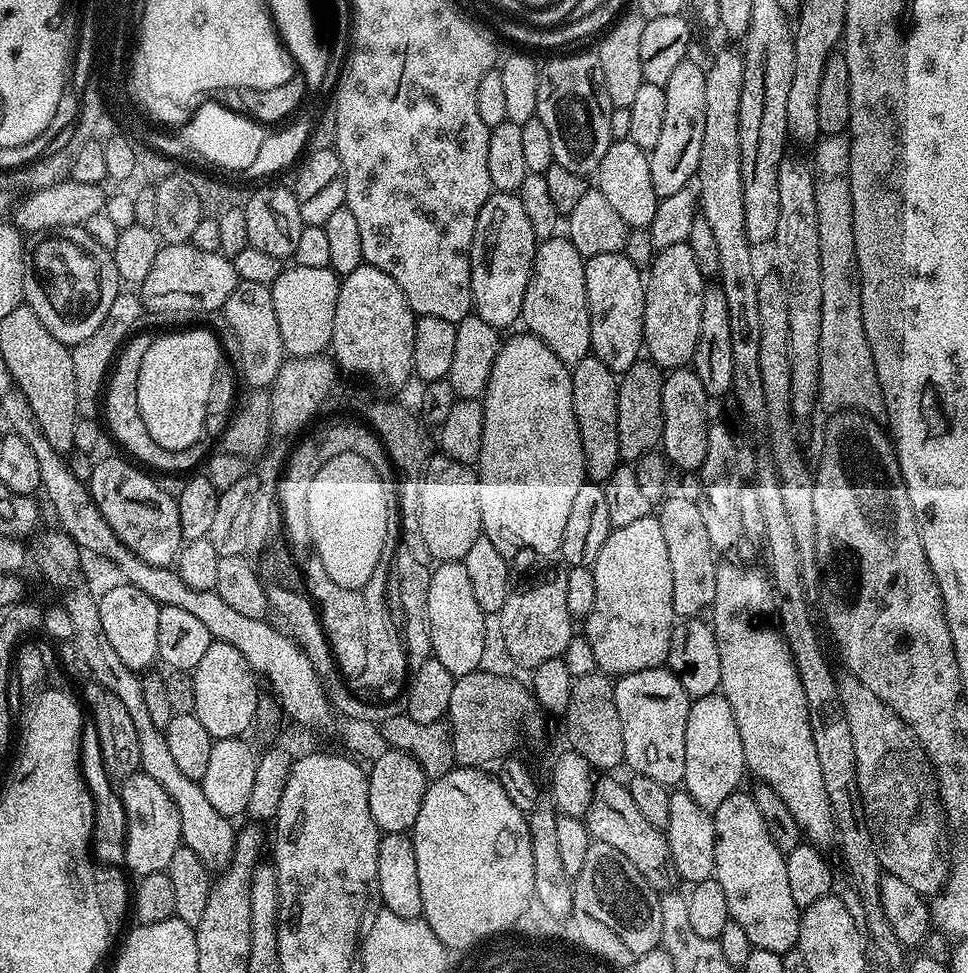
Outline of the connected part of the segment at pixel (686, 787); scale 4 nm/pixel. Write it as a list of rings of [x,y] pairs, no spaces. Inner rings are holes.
[[[719,691],[695,697],[689,703],[688,717],[686,718],[686,774],[682,781],[683,791],[688,792],[690,798],[694,798],[694,802],[698,802],[698,806],[702,806],[702,810],[714,813],[718,810],[718,806],[722,806],[722,802],[726,802],[726,798],[730,798],[730,794],[734,794],[741,787],[740,779],[743,776],[746,776],[746,769],[744,767],[744,755],[742,754],[742,737],[738,735],[738,722],[734,722],[734,710],[730,706],[730,702],[726,702],[726,698]]]

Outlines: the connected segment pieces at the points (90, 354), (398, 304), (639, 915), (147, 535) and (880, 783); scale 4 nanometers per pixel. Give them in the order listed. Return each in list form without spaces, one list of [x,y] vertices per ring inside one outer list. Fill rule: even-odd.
[[[122,290],[114,298],[106,318],[102,318],[102,326],[90,334],[82,342],[78,342],[72,348],[72,361],[74,362],[74,394],[76,413],[81,419],[95,419],[100,410],[102,393],[106,387],[106,381],[110,375],[110,369],[126,341],[133,335],[136,323],[140,315],[146,312],[141,297],[136,296],[132,290]]]
[[[360,264],[358,270],[340,280],[331,355],[345,373],[352,368],[360,368],[357,377],[362,372],[372,372],[367,381],[371,387],[381,388],[384,394],[396,392],[414,376],[412,363],[416,318],[402,290],[398,290],[398,282],[394,282],[390,274],[378,270],[373,264]]]
[[[597,840],[586,850],[586,859],[582,870],[572,881],[574,900],[580,900],[580,908],[589,914],[589,920],[595,922],[601,929],[609,925],[615,928],[617,938],[633,957],[646,954],[650,950],[661,947],[662,938],[662,906],[661,893],[655,892],[638,874],[638,870],[614,846],[606,846],[606,842]]]
[[[108,456],[105,460],[97,459],[93,463],[90,481],[92,500],[98,506],[98,510],[102,510],[102,518],[110,522],[110,530],[114,530],[117,538],[135,556],[152,566],[166,568],[175,565],[176,555],[182,547],[182,537],[178,506],[173,493],[163,492],[147,476],[147,471],[141,470],[127,459],[124,460]]]
[[[837,671],[836,685],[850,725],[850,738],[854,738],[860,801],[880,867],[887,875],[902,878],[902,882],[922,894],[935,894],[940,891],[946,872],[942,860],[940,864],[942,809],[928,755],[895,710],[886,706],[874,690],[866,690],[853,672]]]

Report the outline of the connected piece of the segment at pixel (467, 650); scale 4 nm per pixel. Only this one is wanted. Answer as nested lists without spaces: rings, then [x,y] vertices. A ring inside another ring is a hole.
[[[440,562],[435,567],[430,572],[427,610],[432,655],[452,676],[465,676],[477,671],[482,662],[486,613],[474,599],[474,589],[462,562]]]

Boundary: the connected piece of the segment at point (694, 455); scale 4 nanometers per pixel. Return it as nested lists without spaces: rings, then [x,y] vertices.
[[[691,367],[674,368],[665,375],[662,386],[662,452],[673,469],[679,469],[682,473],[696,472],[704,465],[710,423],[708,403],[708,392],[702,382],[698,382],[698,374],[692,371]]]

